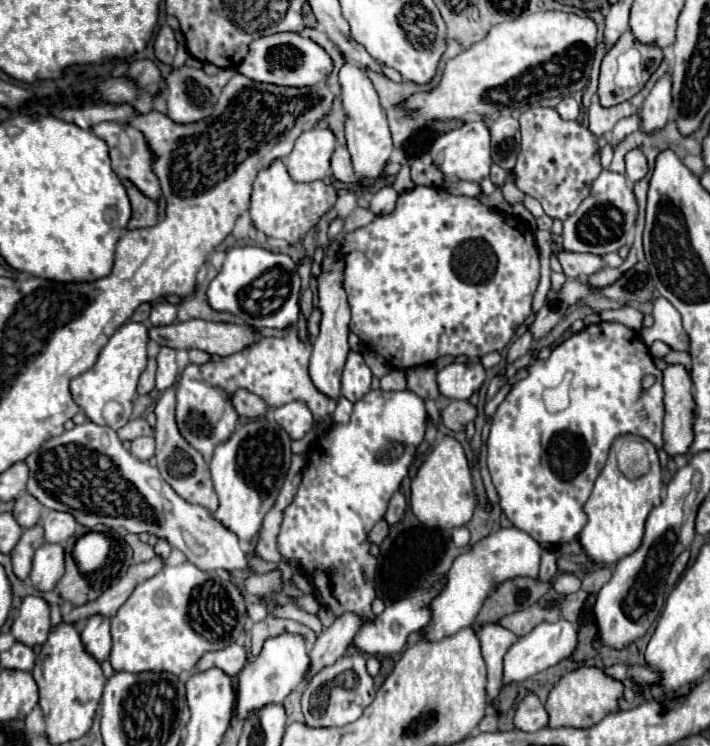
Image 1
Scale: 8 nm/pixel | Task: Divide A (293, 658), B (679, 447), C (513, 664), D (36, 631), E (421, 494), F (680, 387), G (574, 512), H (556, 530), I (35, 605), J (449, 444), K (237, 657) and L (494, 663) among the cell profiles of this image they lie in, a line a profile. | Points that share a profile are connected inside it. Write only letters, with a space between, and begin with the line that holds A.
A
B F
C
D I
E J
G H
K
L

